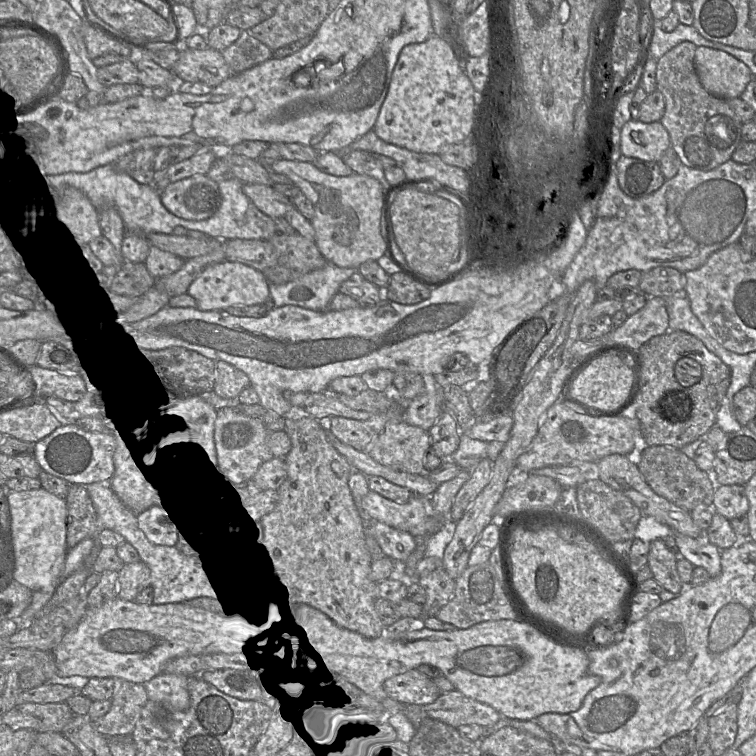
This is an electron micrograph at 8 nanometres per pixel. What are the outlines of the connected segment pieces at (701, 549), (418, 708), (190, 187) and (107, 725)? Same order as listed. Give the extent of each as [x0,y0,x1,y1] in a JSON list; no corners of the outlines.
[[674,533,721,577],[387,689,501,728],[160,174,221,221],[92,680,148,738]]

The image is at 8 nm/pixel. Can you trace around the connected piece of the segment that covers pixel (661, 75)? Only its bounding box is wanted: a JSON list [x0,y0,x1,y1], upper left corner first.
[657,41,743,171]

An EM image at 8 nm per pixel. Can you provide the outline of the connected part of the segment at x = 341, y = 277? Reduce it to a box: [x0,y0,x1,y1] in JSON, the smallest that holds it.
[269,262,356,311]

